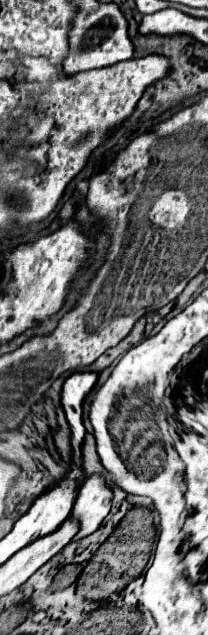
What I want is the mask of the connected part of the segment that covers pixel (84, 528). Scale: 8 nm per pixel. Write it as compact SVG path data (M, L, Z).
M100 475L88 477L78 489L72 513L68 517L74 523L78 523L78 533L72 541L80 541L82 537L94 533L102 525L104 517L110 513L110 503L112 503L112 491L104 483L104 477Z

